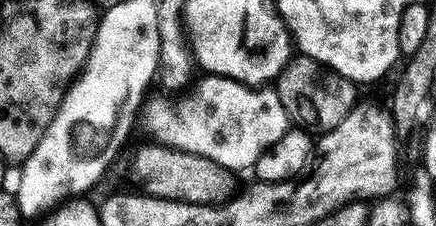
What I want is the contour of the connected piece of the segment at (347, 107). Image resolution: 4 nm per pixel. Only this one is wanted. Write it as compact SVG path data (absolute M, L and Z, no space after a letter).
M294 55L289 64L278 74L275 91L279 102L283 102L283 110L290 121L313 134L330 132L359 102L358 85L352 80L343 78L326 64L315 62L310 56Z

